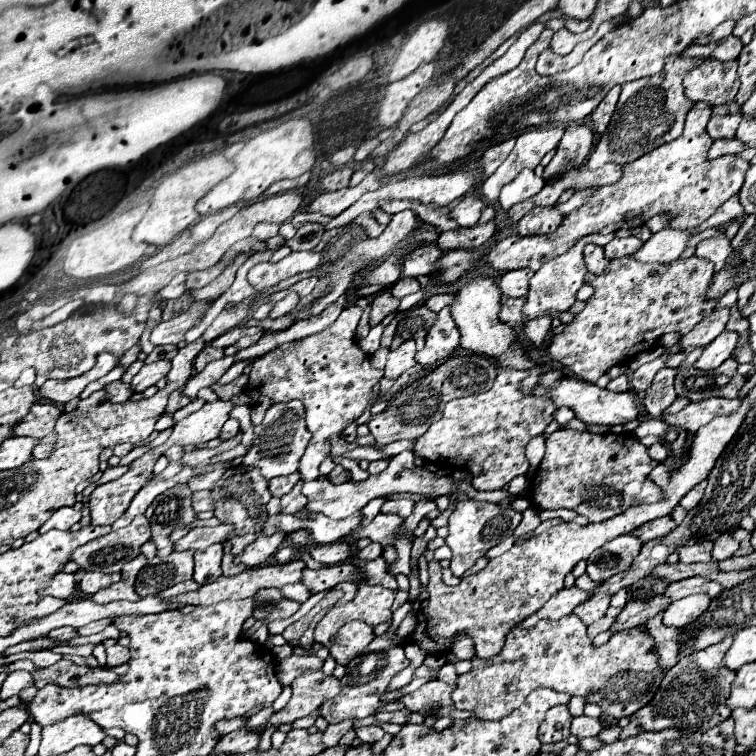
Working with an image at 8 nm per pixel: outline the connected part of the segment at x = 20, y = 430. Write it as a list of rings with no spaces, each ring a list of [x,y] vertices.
[[[36,403],[32,405],[30,413],[16,425],[14,435],[28,435],[28,437],[36,437],[40,443],[34,447],[32,455],[36,459],[48,457],[52,451],[52,445],[56,441],[54,435],[54,423],[60,417],[60,407],[54,403]]]

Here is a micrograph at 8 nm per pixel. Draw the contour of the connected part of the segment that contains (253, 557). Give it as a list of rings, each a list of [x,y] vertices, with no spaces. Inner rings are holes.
[[[274,533],[270,537],[258,537],[254,543],[250,543],[244,553],[240,557],[234,559],[236,565],[246,565],[246,567],[258,567],[258,565],[264,565],[272,553],[276,553],[276,549],[284,543],[284,537],[286,533]]]

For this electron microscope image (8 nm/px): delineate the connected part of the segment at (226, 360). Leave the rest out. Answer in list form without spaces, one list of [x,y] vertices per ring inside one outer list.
[[[222,357],[220,361],[208,363],[200,373],[194,373],[194,375],[188,379],[188,383],[184,385],[184,395],[188,395],[190,399],[194,399],[196,393],[198,393],[202,387],[214,385],[214,383],[222,377],[222,373],[224,373],[232,363],[234,363],[234,357]]]

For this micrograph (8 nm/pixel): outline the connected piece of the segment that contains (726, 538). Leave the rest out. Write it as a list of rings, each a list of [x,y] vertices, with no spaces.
[[[722,533],[716,541],[714,541],[714,549],[712,549],[712,557],[722,561],[732,557],[734,549],[732,549],[732,535],[730,533]]]

